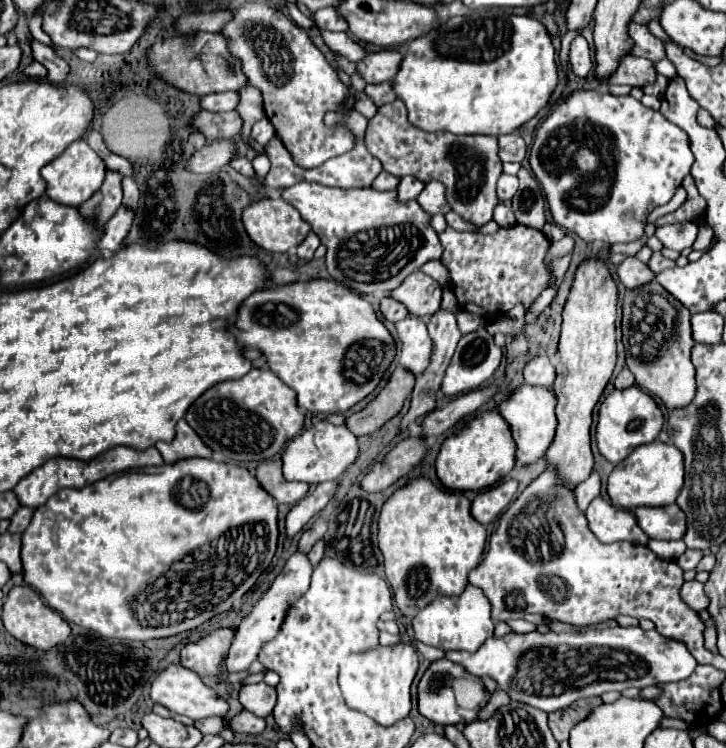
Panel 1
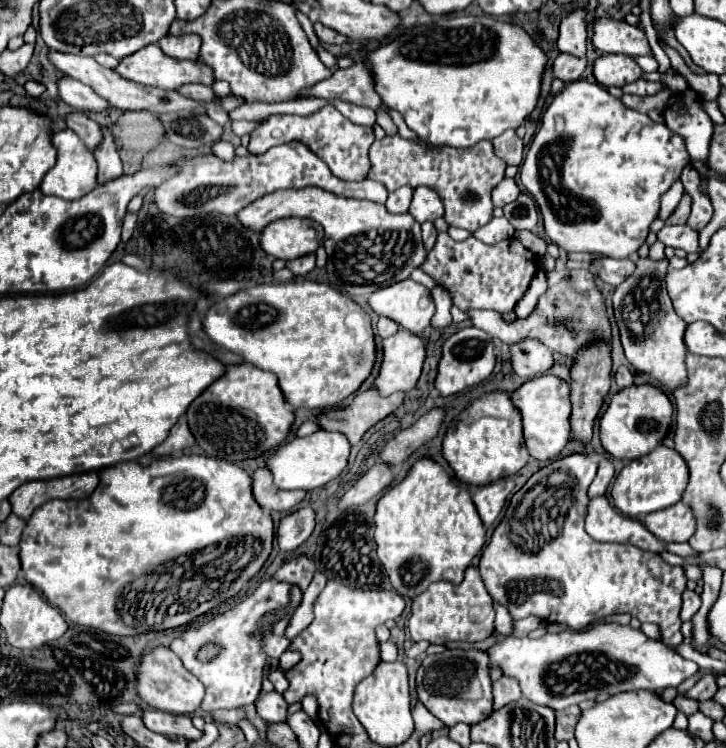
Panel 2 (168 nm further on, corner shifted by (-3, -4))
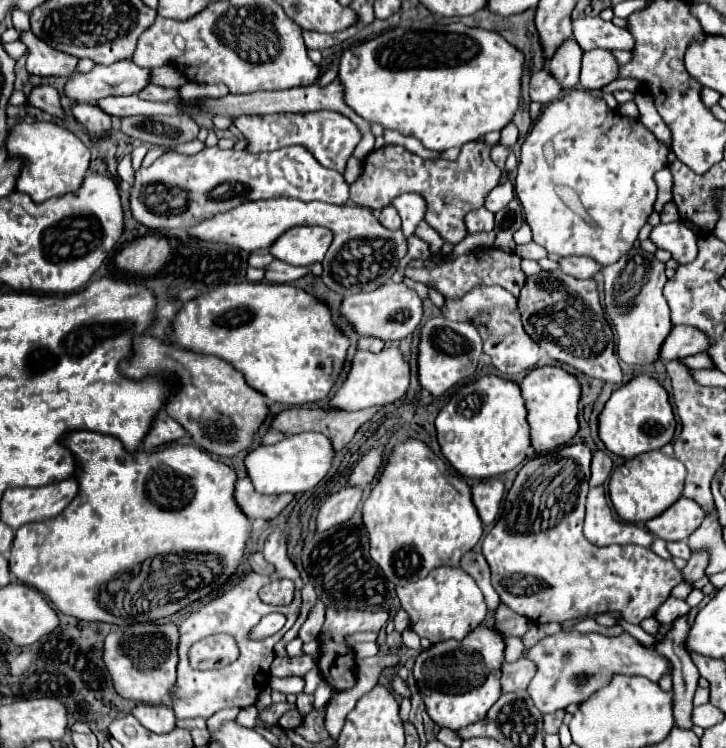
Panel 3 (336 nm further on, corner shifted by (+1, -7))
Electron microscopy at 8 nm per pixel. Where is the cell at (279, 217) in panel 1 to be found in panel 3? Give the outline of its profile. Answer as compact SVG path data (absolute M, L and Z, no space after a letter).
M299 226L287 230L269 250L275 258L293 266L311 266L325 258L333 242L329 228L321 226Z

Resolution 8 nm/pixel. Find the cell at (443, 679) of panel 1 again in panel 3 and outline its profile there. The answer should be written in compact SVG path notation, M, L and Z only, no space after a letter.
M479 626L463 640L445 640L421 650L415 658L413 676L425 702L427 714L439 726L459 730L485 718L501 696L501 666L505 660L505 636L499 630Z

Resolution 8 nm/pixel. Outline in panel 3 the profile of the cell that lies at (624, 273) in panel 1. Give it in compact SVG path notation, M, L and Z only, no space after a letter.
M569 256L569 258L559 258L559 270L573 278L593 278L599 274L601 266L591 258Z

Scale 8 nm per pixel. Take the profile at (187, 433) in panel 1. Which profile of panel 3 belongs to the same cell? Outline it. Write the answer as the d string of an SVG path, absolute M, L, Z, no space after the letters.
M159 410L159 414L153 420L153 426L145 434L143 448L151 452L153 448L167 444L167 442L175 442L183 436L185 436L185 428L177 420L173 420L169 414L165 414L165 410Z

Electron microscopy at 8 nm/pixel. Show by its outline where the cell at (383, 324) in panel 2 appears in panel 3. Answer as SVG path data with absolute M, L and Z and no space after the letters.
M359 338L357 342L357 350L369 350L369 352L379 352L383 350L383 340L377 340L377 338Z

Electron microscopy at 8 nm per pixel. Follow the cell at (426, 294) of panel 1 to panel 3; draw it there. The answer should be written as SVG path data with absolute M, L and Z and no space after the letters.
M389 282L367 294L345 296L339 306L339 316L349 320L359 336L373 336L383 342L393 342L409 336L419 326L423 308L421 308L421 298L417 296L415 290L407 288L405 284Z

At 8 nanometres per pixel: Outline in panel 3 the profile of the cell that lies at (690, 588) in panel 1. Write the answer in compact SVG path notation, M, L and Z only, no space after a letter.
M667 598L667 600L657 608L655 620L661 622L661 624L671 624L677 616L687 614L689 610L691 610L691 608L687 606L685 600L679 600L679 598Z

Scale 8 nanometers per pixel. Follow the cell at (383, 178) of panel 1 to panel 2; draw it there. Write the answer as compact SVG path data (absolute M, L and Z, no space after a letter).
M291 141L279 147L269 149L263 155L249 155L249 157L235 157L235 161L227 163L215 155L195 157L195 159L181 159L181 173L173 179L165 181L155 191L157 207L173 217L195 217L199 213L223 213L223 215L237 215L237 211L245 209L255 199L277 191L277 189L301 189L301 187L323 187L335 195L353 197L353 199L369 199L377 203L385 203L387 191L381 183L365 179L357 183L347 183L331 175L327 165L317 159L303 143Z

